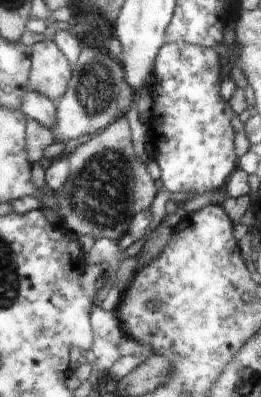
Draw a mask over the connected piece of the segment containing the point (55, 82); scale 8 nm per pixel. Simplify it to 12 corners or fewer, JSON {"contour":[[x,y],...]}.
{"contour":[[54,40],[31,46],[28,90],[58,102],[73,67]]}

